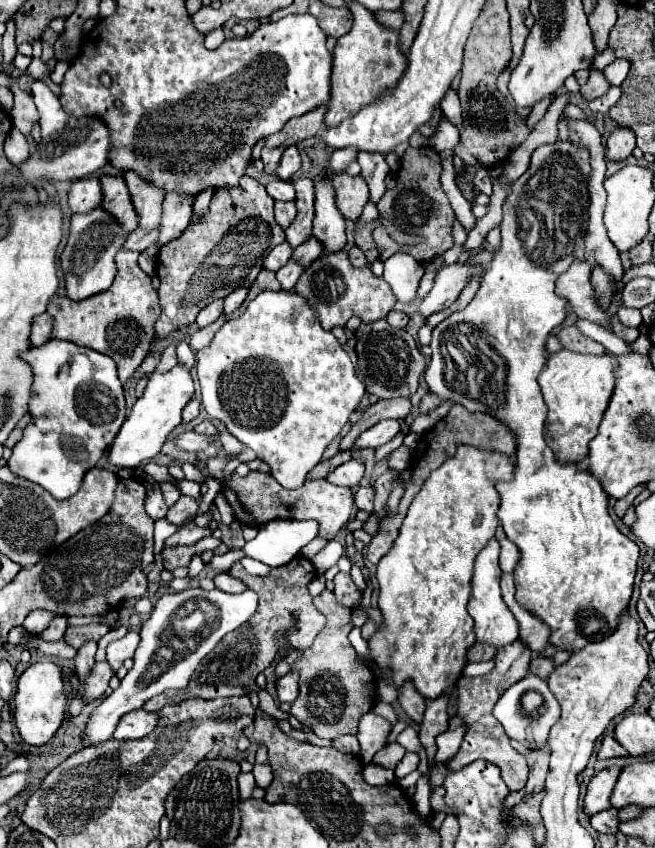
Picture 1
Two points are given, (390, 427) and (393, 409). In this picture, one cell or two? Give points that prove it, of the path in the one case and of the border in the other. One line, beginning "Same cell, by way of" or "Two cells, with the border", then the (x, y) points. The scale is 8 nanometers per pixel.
Two cells, with the border (350, 451), (355, 444), (356, 438), (361, 433), (367, 431), (367, 429), (377, 425), (379, 421), (399, 419)

